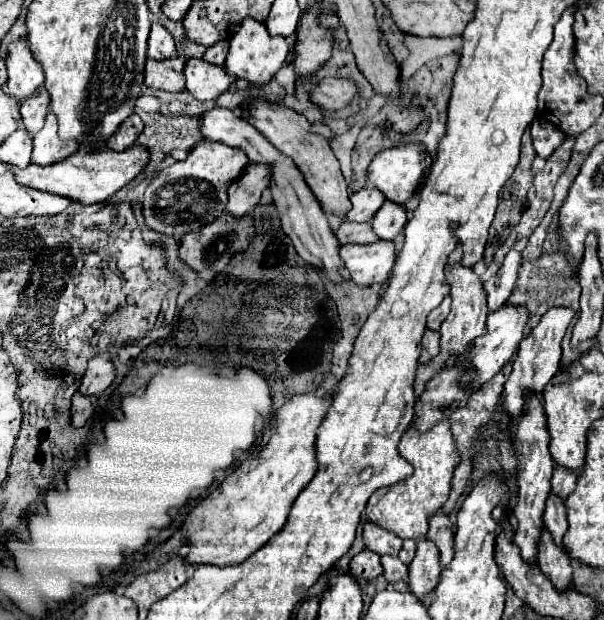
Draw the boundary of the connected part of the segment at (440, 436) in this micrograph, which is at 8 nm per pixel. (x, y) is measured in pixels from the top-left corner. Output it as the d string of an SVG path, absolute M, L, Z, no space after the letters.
M448 418L440 420L440 424L426 434L416 434L414 430L408 430L398 444L398 452L408 464L412 464L414 472L402 484L386 486L374 492L366 504L366 516L370 522L382 526L402 540L418 540L428 532L428 516L434 514L448 500L450 478L456 464L460 462L450 434Z

